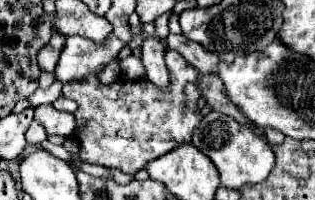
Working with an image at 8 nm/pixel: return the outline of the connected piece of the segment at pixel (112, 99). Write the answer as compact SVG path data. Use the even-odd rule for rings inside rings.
M174 50L166 52L166 66L170 70L170 90L158 90L158 86L148 80L128 80L126 76L120 76L112 86L102 86L98 84L96 74L62 88L66 98L78 102L74 116L76 126L80 128L82 162L112 166L134 174L150 160L192 140L192 132L202 120L202 114L196 108L196 100L200 98L196 82L200 72Z

